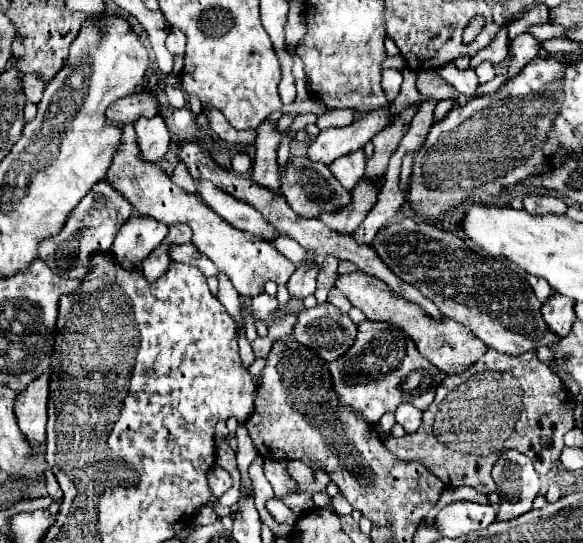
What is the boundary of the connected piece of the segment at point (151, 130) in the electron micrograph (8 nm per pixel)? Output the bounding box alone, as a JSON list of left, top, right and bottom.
[135,118,171,162]

